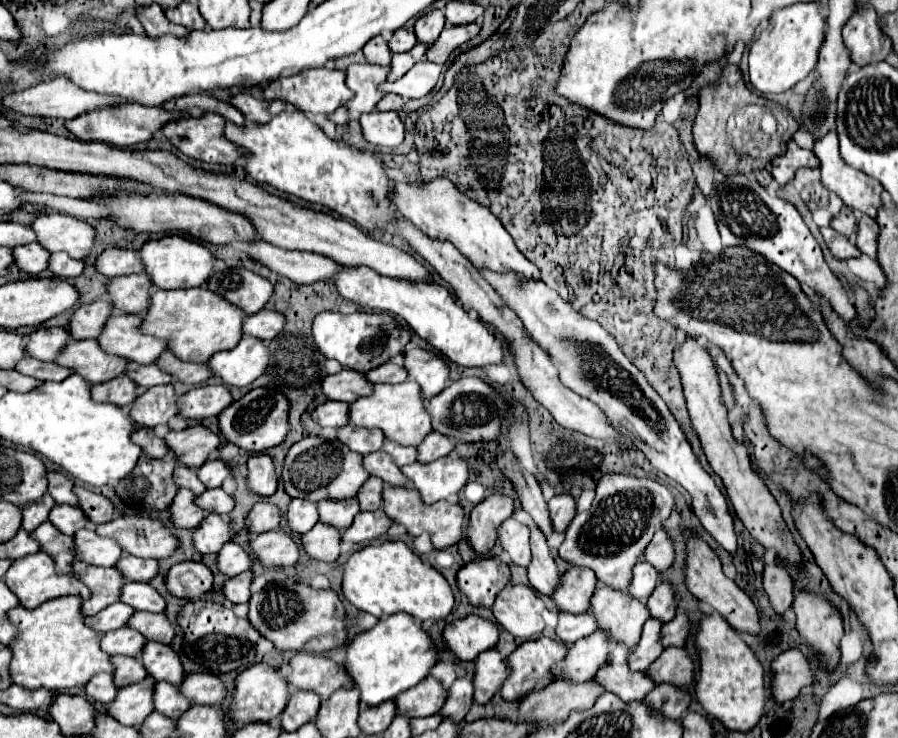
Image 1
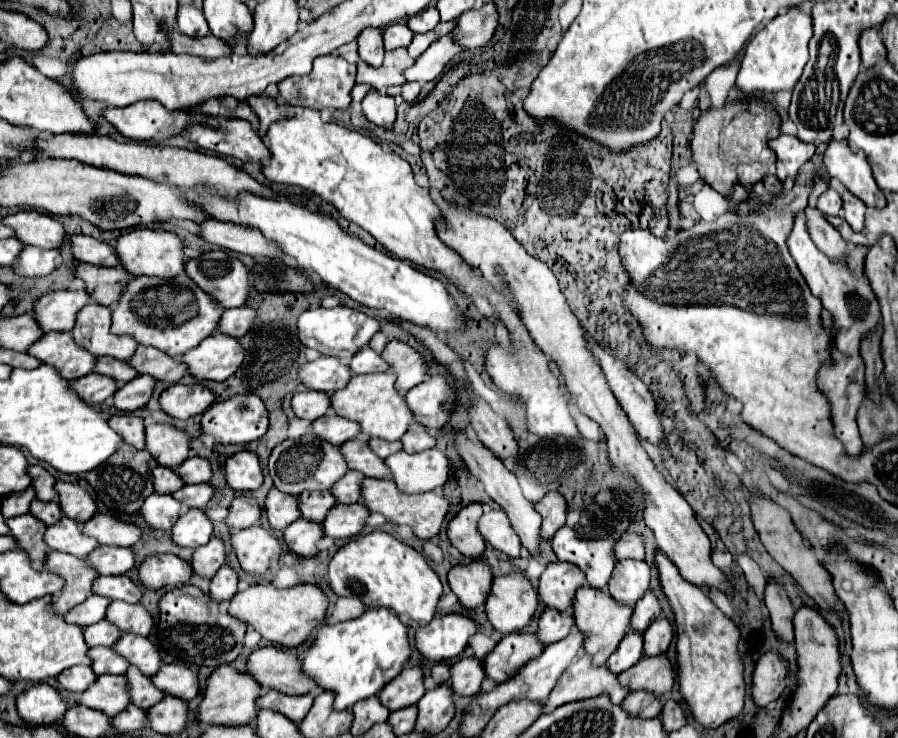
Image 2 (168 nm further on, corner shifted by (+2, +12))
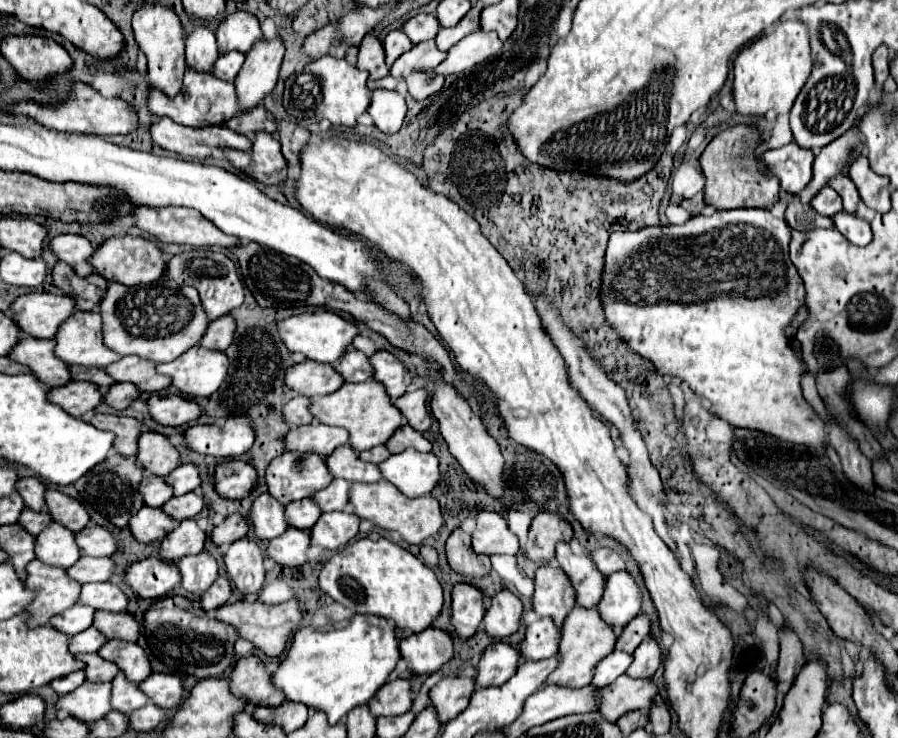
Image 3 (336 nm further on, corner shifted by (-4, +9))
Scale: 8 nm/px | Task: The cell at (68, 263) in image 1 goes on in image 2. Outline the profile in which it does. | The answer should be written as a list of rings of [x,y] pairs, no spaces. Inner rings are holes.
[[[25,246],[17,264],[13,264],[13,270],[21,276],[33,278],[33,276],[47,276],[61,264],[59,250],[43,250],[37,246]]]

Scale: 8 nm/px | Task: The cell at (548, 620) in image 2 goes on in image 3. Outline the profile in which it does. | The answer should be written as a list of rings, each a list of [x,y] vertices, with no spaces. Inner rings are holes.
[[[539,619],[531,627],[527,627],[523,641],[519,643],[519,653],[527,661],[549,659],[557,653],[559,647],[559,629],[551,623],[551,619]]]

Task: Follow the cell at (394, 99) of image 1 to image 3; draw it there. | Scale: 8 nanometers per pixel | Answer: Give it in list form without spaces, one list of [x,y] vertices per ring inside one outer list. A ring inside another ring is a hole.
[[[415,71],[405,79],[405,83],[407,83],[407,91],[417,101],[423,101],[423,99],[427,99],[433,93],[437,93],[443,87],[443,77],[433,75],[431,71]]]

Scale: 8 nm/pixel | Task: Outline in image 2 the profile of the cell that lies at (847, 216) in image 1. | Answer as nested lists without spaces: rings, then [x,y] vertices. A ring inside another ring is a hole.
[[[829,188],[829,190],[825,190],[825,192],[819,196],[817,208],[819,208],[825,216],[839,216],[839,214],[841,214],[841,208],[843,208],[843,200],[841,200],[841,196],[839,196],[837,190]]]

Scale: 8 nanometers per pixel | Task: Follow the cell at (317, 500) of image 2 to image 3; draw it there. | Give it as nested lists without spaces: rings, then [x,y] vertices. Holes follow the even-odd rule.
[[[303,499],[299,503],[289,503],[285,507],[285,519],[289,523],[289,527],[295,529],[311,529],[317,519],[319,519],[321,511],[319,507],[315,507],[315,503],[311,503],[311,499]]]

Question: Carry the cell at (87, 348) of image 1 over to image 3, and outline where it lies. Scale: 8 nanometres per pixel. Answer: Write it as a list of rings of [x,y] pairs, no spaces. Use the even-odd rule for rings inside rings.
[[[23,337],[7,355],[9,359],[31,367],[31,375],[35,375],[43,385],[61,387],[71,377],[67,371],[67,363],[61,359],[55,359],[53,353],[55,341],[53,339],[35,339],[35,337]]]

